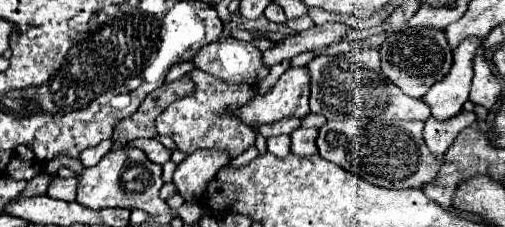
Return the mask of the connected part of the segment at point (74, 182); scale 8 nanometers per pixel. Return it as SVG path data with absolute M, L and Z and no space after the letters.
M54 178L48 186L48 196L56 198L56 200L64 200L64 202L76 201L76 186L78 186L78 178Z

